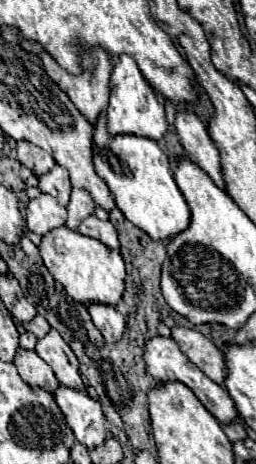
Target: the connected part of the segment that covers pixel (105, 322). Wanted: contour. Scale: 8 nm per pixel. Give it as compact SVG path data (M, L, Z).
M89 303L87 309L91 313L91 319L93 319L95 327L105 337L105 341L117 343L121 339L121 335L123 335L123 329L125 329L123 315L115 307L101 305L101 303Z

